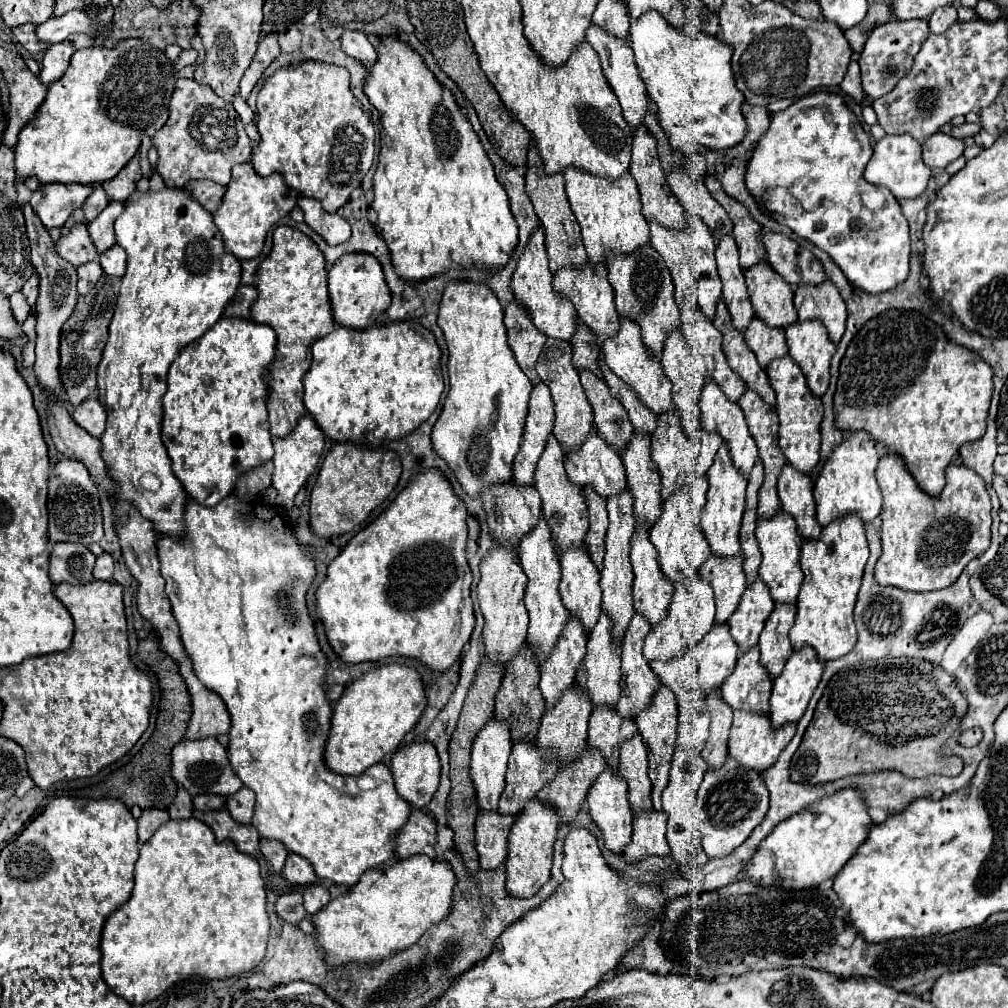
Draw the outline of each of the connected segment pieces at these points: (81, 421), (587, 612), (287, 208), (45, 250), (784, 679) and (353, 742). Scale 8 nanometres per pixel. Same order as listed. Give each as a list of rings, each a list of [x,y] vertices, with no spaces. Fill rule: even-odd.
[[[88,397],[78,407],[74,407],[72,417],[92,437],[102,437],[102,433],[106,429],[106,409],[96,397]]]
[[[586,547],[568,549],[560,557],[562,567],[562,581],[560,581],[560,595],[564,607],[570,611],[572,617],[578,617],[584,631],[590,633],[598,623],[602,609],[602,589],[600,589],[600,573],[586,553]]]
[[[250,163],[234,165],[232,181],[226,185],[222,203],[212,213],[214,223],[222,233],[226,251],[236,255],[238,259],[258,257],[270,227],[276,225],[276,221],[280,221],[282,217],[286,217],[294,209],[296,201],[298,193],[284,183],[284,177],[280,173],[274,173],[270,177],[260,177],[258,173],[254,173]]]
[[[28,203],[22,205],[22,213],[26,219],[26,233],[30,241],[30,259],[34,265],[34,271],[40,277],[38,287],[38,299],[36,299],[36,363],[34,373],[38,377],[40,385],[50,385],[54,393],[62,397],[62,385],[58,385],[58,345],[60,345],[60,329],[68,321],[68,317],[74,311],[78,291],[76,291],[76,267],[72,267],[68,261],[62,261],[58,253],[54,253],[54,243],[46,231],[46,227],[40,225],[38,217],[34,217],[34,211]]]
[[[804,647],[796,653],[792,653],[792,657],[788,659],[782,675],[774,681],[772,687],[772,697],[770,697],[770,721],[774,725],[774,729],[788,725],[788,723],[798,723],[800,717],[806,711],[806,705],[816,689],[816,685],[820,683],[822,677],[822,663],[818,661],[816,653],[812,647]]]
[[[382,665],[352,681],[330,719],[330,733],[324,747],[324,763],[340,775],[362,775],[370,765],[380,763],[384,755],[394,753],[404,735],[416,725],[426,707],[424,689],[416,669],[406,665]]]

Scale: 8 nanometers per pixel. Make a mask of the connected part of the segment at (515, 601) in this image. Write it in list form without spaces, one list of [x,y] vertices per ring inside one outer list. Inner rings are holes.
[[[490,549],[490,555],[480,563],[480,583],[478,583],[478,601],[484,615],[484,655],[490,663],[500,667],[508,667],[508,663],[518,655],[518,651],[526,645],[526,607],[522,605],[522,591],[526,589],[526,573],[518,565],[516,549],[514,553],[506,553],[506,549]]]

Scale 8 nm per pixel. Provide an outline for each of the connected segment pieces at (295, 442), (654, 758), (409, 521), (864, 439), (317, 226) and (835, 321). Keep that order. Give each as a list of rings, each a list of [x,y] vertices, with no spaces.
[[[300,417],[298,425],[286,435],[286,437],[272,437],[274,443],[274,475],[272,475],[272,487],[278,491],[276,497],[276,505],[280,509],[290,509],[294,505],[294,497],[298,493],[298,489],[306,483],[306,479],[310,477],[310,473],[314,473],[314,469],[318,467],[318,461],[322,457],[322,449],[324,449],[324,433],[320,431],[320,427],[314,423],[314,419],[308,417]]]
[[[660,687],[658,693],[654,695],[654,701],[650,703],[650,709],[644,709],[636,717],[638,733],[642,735],[642,739],[644,739],[646,747],[648,747],[648,775],[650,775],[650,781],[652,781],[652,805],[654,805],[654,811],[662,811],[660,793],[668,785],[668,769],[670,769],[674,747],[676,747],[676,715],[678,715],[678,711],[676,711],[674,693],[670,693],[666,687]]]
[[[430,469],[412,477],[390,507],[350,539],[328,565],[328,575],[316,589],[316,613],[324,625],[330,647],[342,661],[378,661],[384,659],[384,655],[412,657],[424,667],[444,673],[460,659],[462,647],[474,629],[470,599],[472,571],[466,561],[466,517],[466,505],[454,495],[448,479],[438,473],[438,469]]]
[[[856,431],[848,433],[846,439],[832,451],[830,459],[824,463],[820,477],[814,485],[816,499],[816,521],[820,527],[826,527],[830,521],[844,515],[858,515],[864,523],[872,523],[882,509],[882,495],[874,477],[878,465],[878,451],[868,433]]]
[[[316,199],[298,201],[298,207],[304,211],[304,221],[312,227],[328,245],[340,245],[350,239],[350,223],[338,213],[328,215]]]
[[[826,281],[826,285],[820,287],[800,285],[794,293],[794,307],[798,311],[800,321],[822,321],[834,343],[842,339],[848,311],[838,289],[830,281]]]

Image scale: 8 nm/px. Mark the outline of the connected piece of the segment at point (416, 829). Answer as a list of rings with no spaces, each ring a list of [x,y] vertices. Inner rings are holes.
[[[416,809],[412,811],[408,823],[402,827],[396,839],[396,853],[406,859],[412,855],[428,855],[434,859],[434,843],[436,843],[436,821],[428,813]]]

